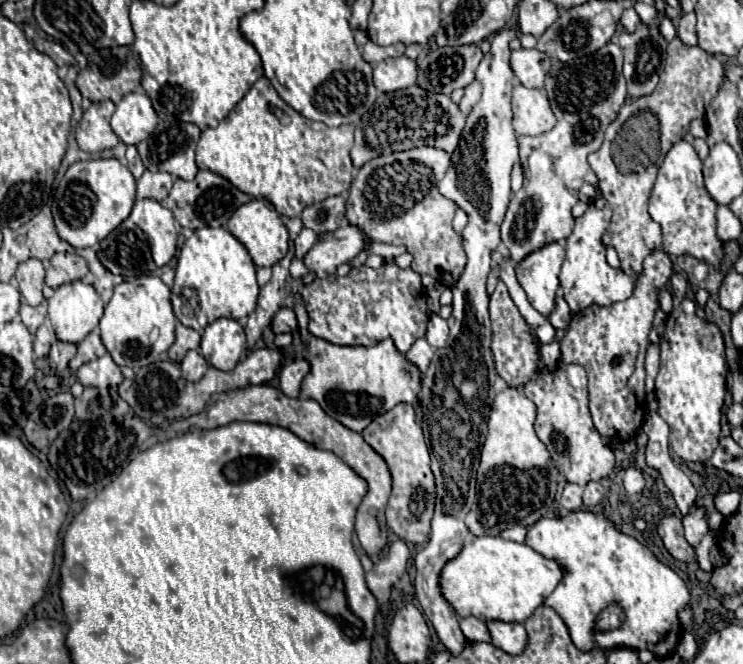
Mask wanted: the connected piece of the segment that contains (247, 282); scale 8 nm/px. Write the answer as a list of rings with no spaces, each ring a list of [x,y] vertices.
[[[205,226],[193,231],[193,236],[189,236],[179,250],[171,304],[179,322],[203,332],[203,328],[217,318],[237,320],[251,314],[257,304],[259,286],[247,248],[229,230]]]

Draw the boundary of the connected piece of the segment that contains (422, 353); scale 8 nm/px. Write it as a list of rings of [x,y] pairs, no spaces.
[[[419,338],[403,356],[405,360],[409,360],[409,364],[413,364],[421,372],[421,378],[423,378],[425,372],[429,370],[429,360],[433,358],[433,354],[435,354],[435,348],[431,348],[425,338]]]

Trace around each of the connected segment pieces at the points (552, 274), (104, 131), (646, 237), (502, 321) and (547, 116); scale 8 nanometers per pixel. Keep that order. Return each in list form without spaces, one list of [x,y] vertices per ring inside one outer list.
[[[547,244],[541,250],[529,254],[523,262],[515,264],[517,280],[527,292],[531,306],[549,316],[553,312],[555,294],[559,288],[559,270],[565,258],[565,250],[561,244]]]
[[[111,100],[93,102],[89,110],[83,112],[81,122],[77,124],[77,144],[85,152],[101,152],[105,148],[113,148],[119,138],[109,126],[109,116],[113,114],[115,104]]]
[[[679,38],[671,40],[665,70],[659,78],[655,92],[645,98],[639,98],[637,102],[631,102],[627,98],[617,120],[611,122],[611,126],[607,128],[603,146],[595,154],[589,156],[589,164],[599,178],[599,190],[603,194],[603,198],[609,202],[609,206],[613,208],[613,218],[607,228],[607,242],[615,246],[619,260],[621,260],[621,270],[625,274],[641,272],[643,258],[647,254],[651,254],[655,248],[661,248],[661,228],[647,212],[647,200],[649,200],[659,164],[661,164],[663,156],[667,154],[667,150],[673,146],[673,142],[679,142],[689,134],[689,122],[695,118],[703,118],[705,106],[717,94],[721,82],[723,82],[723,66],[715,56],[707,54],[699,46],[689,48]]]
[[[501,280],[497,282],[497,288],[491,296],[489,314],[491,314],[491,328],[493,328],[493,354],[495,354],[497,372],[501,378],[505,378],[505,382],[509,386],[519,388],[527,380],[537,376],[537,358],[531,358],[531,328],[521,318],[519,310],[515,308],[515,304],[509,298],[509,292]]]
[[[515,82],[513,86],[513,128],[519,136],[545,134],[555,126],[555,116],[543,88],[525,88]]]

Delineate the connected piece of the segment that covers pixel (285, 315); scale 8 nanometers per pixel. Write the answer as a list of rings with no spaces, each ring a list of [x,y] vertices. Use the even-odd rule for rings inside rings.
[[[281,308],[273,322],[271,322],[271,330],[275,334],[283,334],[283,332],[293,332],[297,330],[297,320],[295,320],[295,312],[291,308]]]

